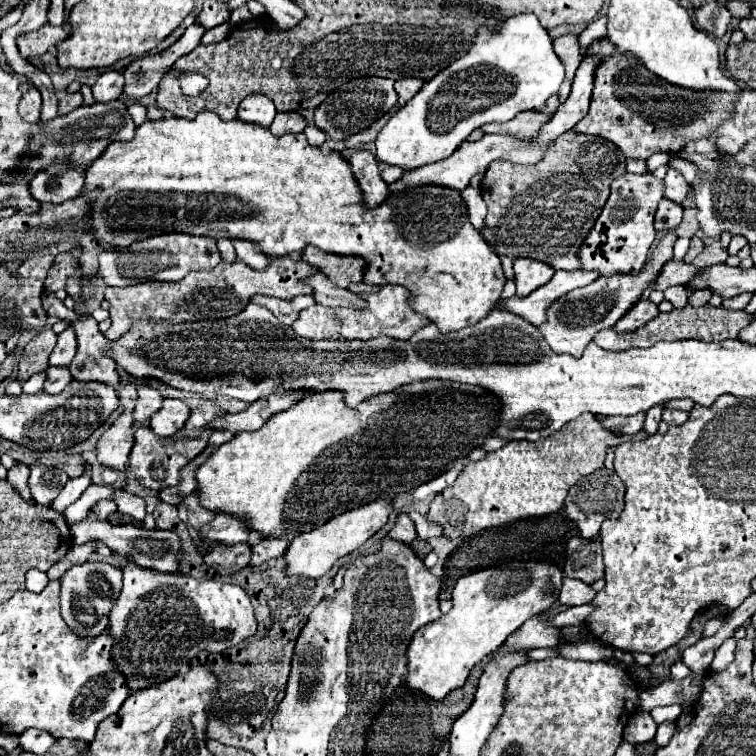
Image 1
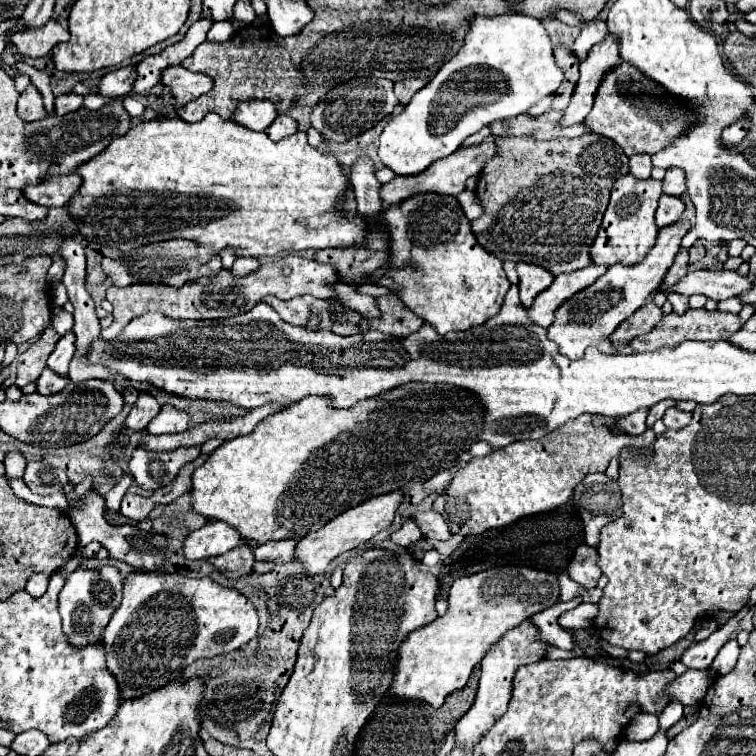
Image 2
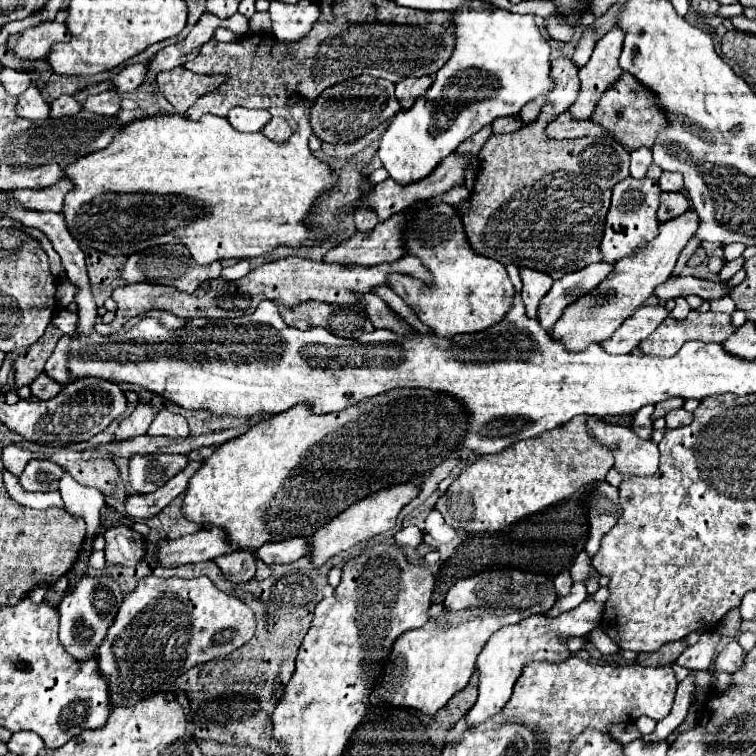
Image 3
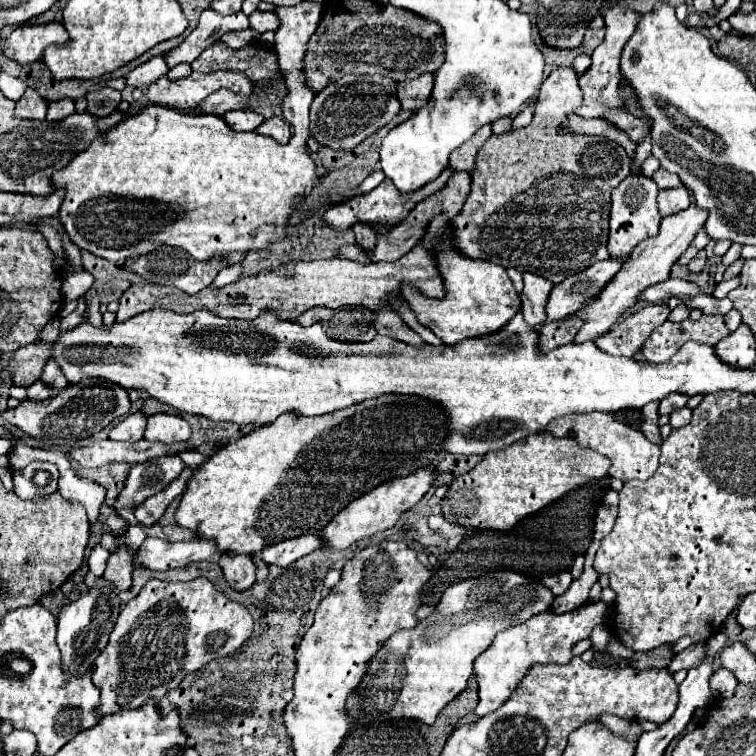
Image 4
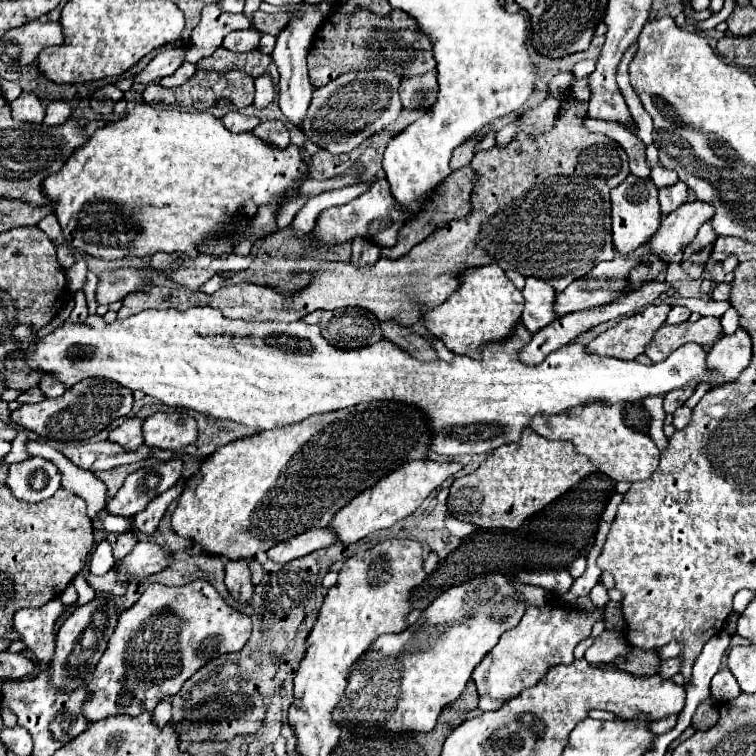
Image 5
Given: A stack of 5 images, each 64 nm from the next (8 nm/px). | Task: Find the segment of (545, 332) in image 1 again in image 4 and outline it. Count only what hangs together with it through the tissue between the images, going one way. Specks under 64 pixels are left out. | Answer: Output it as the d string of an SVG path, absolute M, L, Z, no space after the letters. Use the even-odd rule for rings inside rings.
M694 204L690 208L686 208L686 210L682 210L682 212L676 212L672 216L662 218L658 236L642 240L632 250L632 254L626 260L622 260L622 268L620 268L618 276L614 276L614 280L610 280L610 284L606 284L606 288L602 288L602 294L596 296L594 300L590 300L576 314L568 316L568 318L576 316L578 320L582 320L582 328L574 336L574 344L596 340L598 336L604 336L606 332L610 332L610 328L616 322L620 322L624 318L624 314L628 314L638 304L638 296L646 288L650 288L652 284L658 284L658 282L664 282L666 278L670 278L672 266L678 262L678 258L690 246L690 242L694 240L696 232L704 226L706 218L708 218L708 212L698 208L698 206L694 206Z

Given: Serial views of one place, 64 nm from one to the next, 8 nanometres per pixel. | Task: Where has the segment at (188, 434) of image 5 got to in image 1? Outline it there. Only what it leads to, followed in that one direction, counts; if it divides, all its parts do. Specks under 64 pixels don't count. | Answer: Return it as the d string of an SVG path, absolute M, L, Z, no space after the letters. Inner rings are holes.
M166 398L162 408L150 418L150 426L160 436L172 436L176 430L184 426L184 422L188 420L188 414L190 414L190 408L184 400Z

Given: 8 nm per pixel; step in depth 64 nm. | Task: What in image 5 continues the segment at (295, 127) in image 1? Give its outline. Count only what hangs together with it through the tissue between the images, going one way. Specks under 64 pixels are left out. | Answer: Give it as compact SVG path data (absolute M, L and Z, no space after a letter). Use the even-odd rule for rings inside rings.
M268 120L268 122L262 122L258 128L252 130L258 138L266 140L266 142L272 142L272 144L278 144L278 148L286 148L290 144L290 132L288 128L280 122L280 120Z

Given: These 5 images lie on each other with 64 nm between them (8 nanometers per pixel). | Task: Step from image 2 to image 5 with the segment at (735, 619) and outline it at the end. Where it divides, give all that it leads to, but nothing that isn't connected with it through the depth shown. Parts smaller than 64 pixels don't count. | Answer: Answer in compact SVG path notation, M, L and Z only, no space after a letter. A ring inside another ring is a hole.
M670 658L670 660L662 660L660 666L660 674L662 678L672 678L674 674L678 674L682 668L682 658Z

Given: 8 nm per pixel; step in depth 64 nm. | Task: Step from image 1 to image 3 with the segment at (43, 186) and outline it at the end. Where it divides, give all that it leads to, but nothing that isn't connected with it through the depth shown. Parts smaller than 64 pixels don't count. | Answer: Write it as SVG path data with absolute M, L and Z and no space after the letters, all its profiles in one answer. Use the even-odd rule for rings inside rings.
M66 176L58 180L58 184L52 184L50 188L42 190L14 190L12 196L24 206L34 210L50 210L50 212L62 212L64 196L74 188L74 182Z

